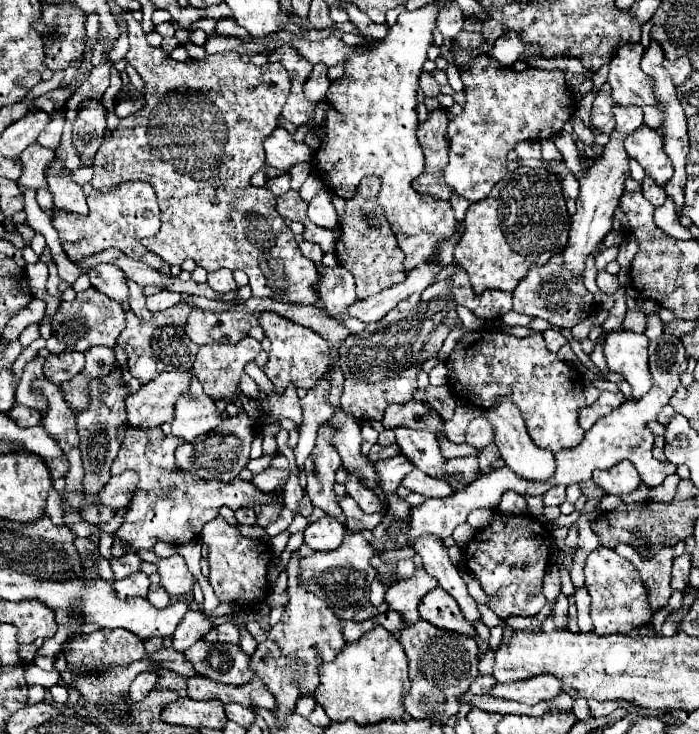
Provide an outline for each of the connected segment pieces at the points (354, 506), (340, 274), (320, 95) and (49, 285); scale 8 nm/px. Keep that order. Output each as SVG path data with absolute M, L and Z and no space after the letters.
M350 495L338 497L338 505L342 507L344 517L346 517L346 529L374 529L382 519L380 513L366 515L358 507L358 503L354 503L354 499L350 499Z
M342 265L324 267L318 279L318 287L314 289L318 291L316 307L326 311L330 317L342 315L346 307L358 299L354 291L354 279Z
M318 63L318 65L314 65L314 71L312 71L312 75L308 77L308 81L304 83L304 95L310 99L310 101L322 101L324 99L324 95L326 95L326 91L328 91L328 87L330 87L330 79L326 77L326 65L322 65L322 63Z
M48 261L49 276L46 283L46 290L52 296L61 297L61 292L58 289L58 285L61 279L58 276L57 266L54 261Z

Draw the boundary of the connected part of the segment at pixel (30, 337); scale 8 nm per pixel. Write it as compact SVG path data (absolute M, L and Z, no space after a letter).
M33 323L29 325L20 335L19 341L26 348L28 347L35 339L40 337L39 323Z

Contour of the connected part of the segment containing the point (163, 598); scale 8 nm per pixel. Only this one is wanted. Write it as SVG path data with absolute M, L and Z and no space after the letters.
M150 585L150 591L148 591L146 599L148 599L154 607L166 607L166 605L170 605L170 595L168 595L160 585Z

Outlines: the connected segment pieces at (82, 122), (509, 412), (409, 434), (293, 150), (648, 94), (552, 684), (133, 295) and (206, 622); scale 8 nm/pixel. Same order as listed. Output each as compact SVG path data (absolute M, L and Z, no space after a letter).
M82 101L78 109L78 121L72 131L74 145L78 153L92 159L102 145L106 131L106 115L108 111L100 101Z
M502 401L502 407L496 407L492 411L486 411L486 417L490 419L490 423L494 425L496 429L496 437L494 437L494 443L498 445L500 449L500 455L502 459L506 461L506 465L522 479L526 481L532 481L532 483L546 483L548 479L554 477L554 471L556 471L556 459L554 459L554 453L552 451L546 451L546 449L540 449L532 443L526 427L524 427L524 419L520 415L520 411L510 403L510 401Z
M398 427L396 441L398 441L402 453L410 459L410 463L414 463L416 469L420 469L426 475L436 477L436 479L450 479L450 475L446 475L446 469L444 469L446 457L442 455L440 443L434 433L430 433L430 431L422 433L422 431Z
M276 127L270 137L264 141L264 151L266 151L266 163L288 171L292 165L310 161L314 151L306 143L294 141L292 133L284 131L282 127Z
M640 43L620 45L608 73L612 97L620 105L656 105L654 101L654 79L640 69L644 47Z
M536 675L534 679L496 683L490 691L494 697L520 701L524 705L536 705L542 699L552 699L562 691L562 681L554 675Z
M128 281L128 287L130 287L130 309L134 311L134 315L140 321L150 321L152 311L146 309L146 297L142 293L142 287L138 283L134 283L134 281Z
M188 611L172 635L172 645L178 651L186 651L198 639L202 639L210 629L212 623L202 611Z

